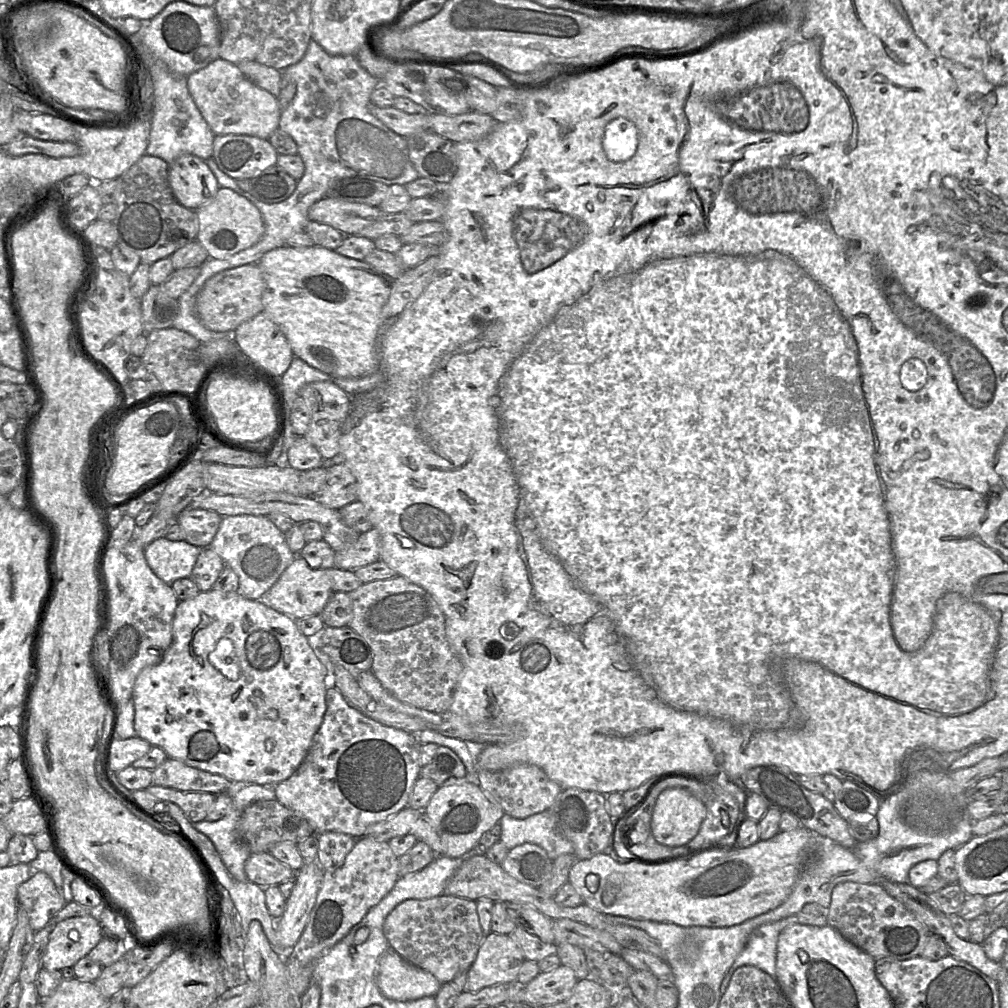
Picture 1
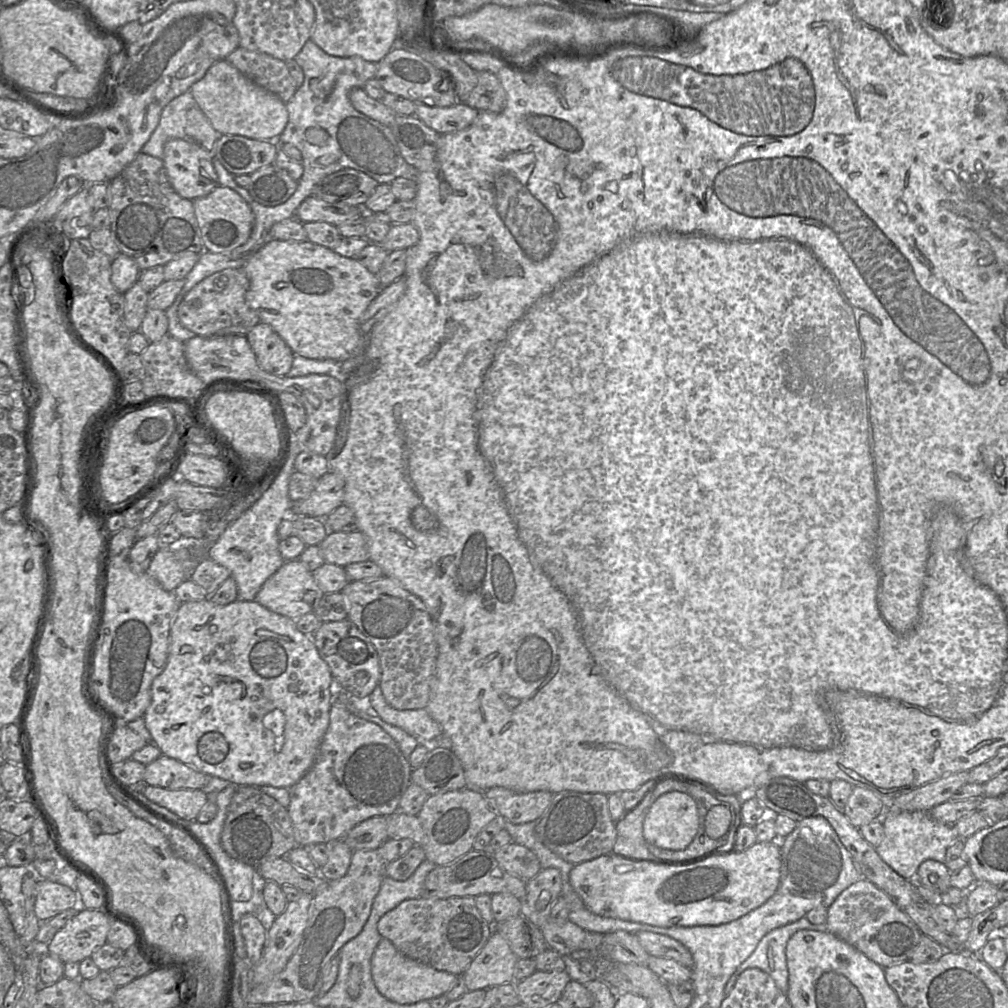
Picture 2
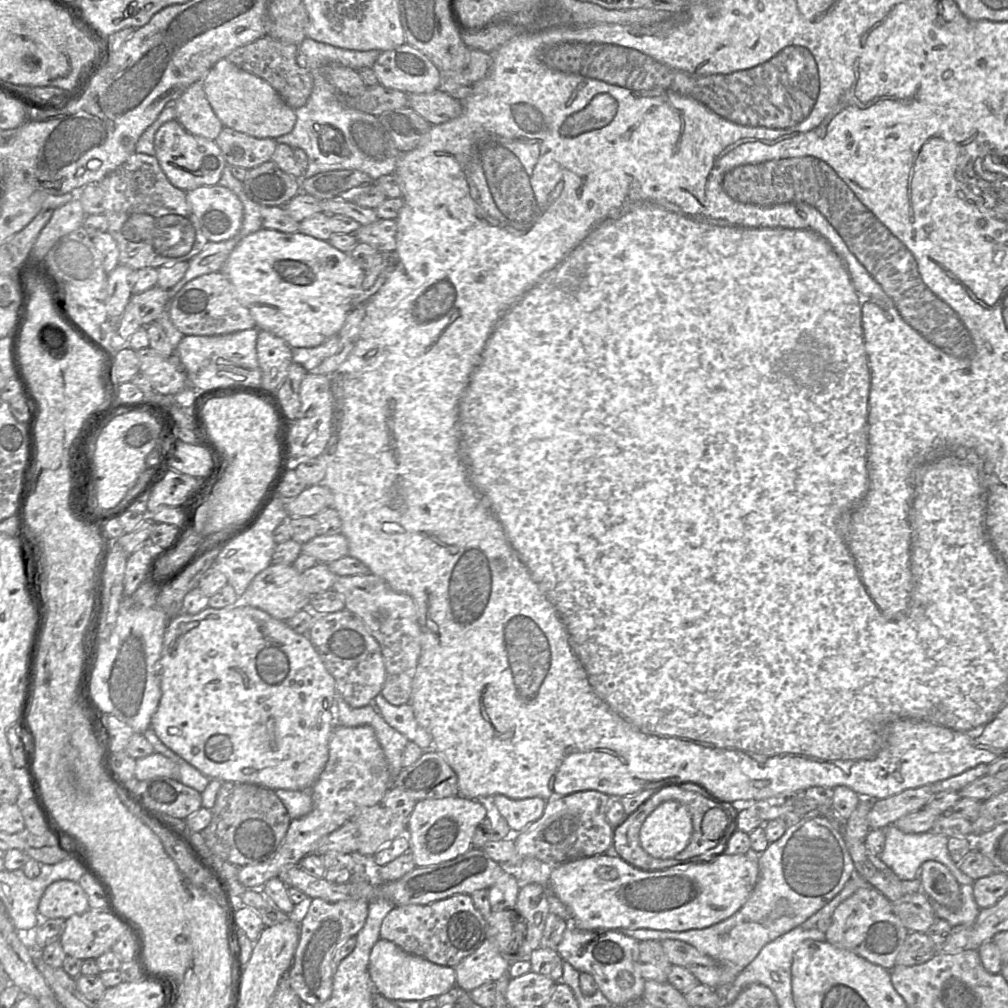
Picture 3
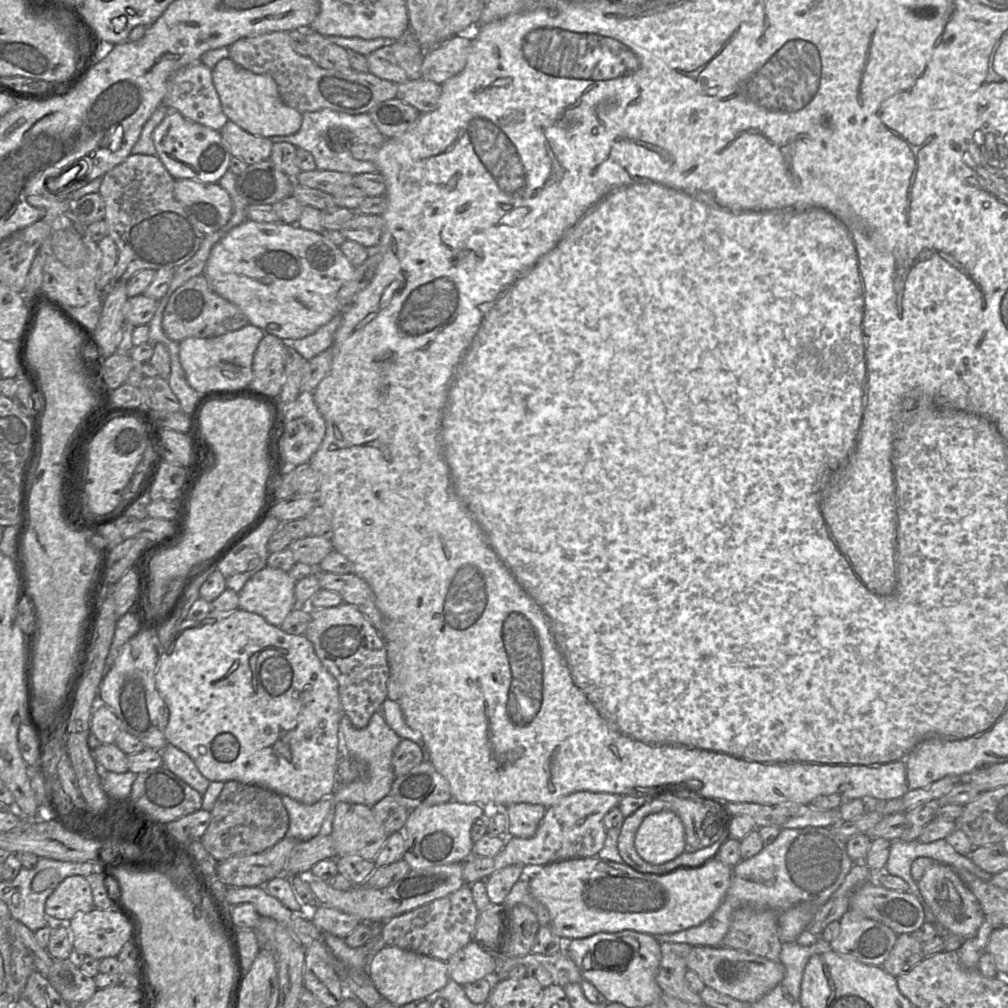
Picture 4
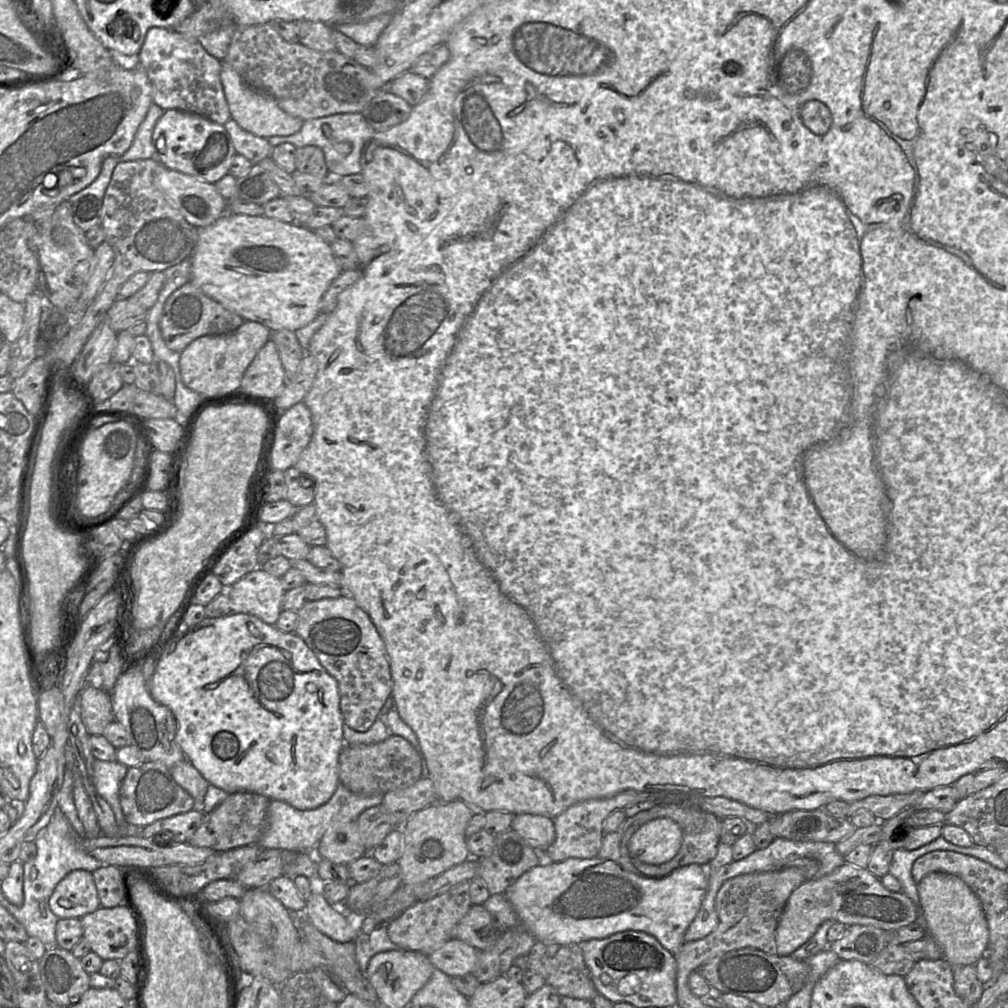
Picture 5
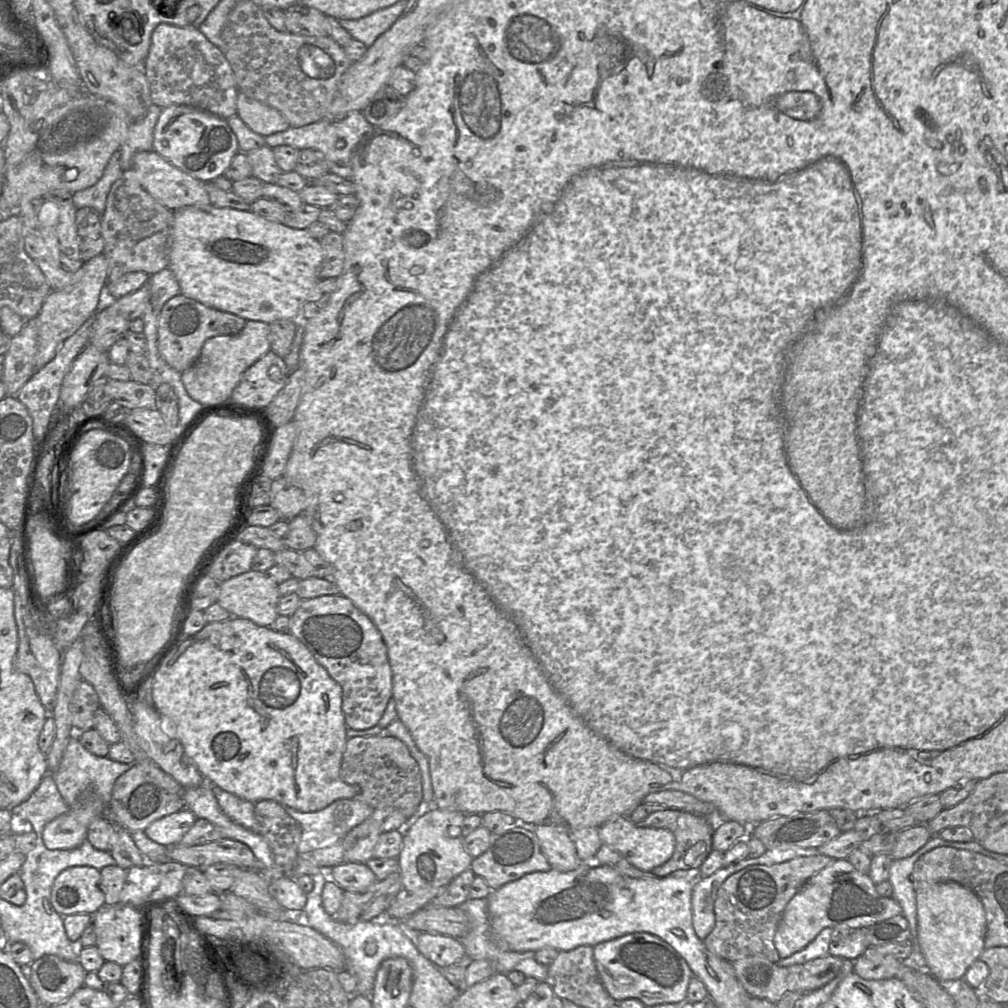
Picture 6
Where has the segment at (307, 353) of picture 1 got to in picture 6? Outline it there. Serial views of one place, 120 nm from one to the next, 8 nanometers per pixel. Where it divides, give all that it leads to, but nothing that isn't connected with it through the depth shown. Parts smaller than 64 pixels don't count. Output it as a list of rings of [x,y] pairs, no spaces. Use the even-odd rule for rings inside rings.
[[[194,205],[175,211],[174,223],[170,236],[169,268],[175,274],[180,285],[181,294],[221,311],[235,314],[245,320],[256,320],[271,324],[279,319],[299,319],[300,309],[311,295],[319,281],[318,269],[323,260],[323,250],[320,241],[313,237],[308,229],[295,229],[283,223],[266,219],[251,210],[243,211],[233,208],[220,208],[210,205]]]

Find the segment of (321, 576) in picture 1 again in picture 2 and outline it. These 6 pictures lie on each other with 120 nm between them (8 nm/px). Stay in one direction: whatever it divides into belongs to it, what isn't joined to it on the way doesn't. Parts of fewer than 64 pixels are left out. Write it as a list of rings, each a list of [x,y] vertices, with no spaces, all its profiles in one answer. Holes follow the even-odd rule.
[[[299,559],[285,561],[284,564],[262,585],[255,601],[268,610],[295,620],[314,612],[324,593],[317,585],[313,574]]]

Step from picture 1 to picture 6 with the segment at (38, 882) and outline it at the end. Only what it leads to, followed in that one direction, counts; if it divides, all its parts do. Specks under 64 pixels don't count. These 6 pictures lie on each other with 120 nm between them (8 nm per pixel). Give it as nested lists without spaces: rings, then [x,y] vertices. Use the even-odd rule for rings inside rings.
[[[91,866],[63,870],[52,886],[51,904],[62,916],[94,915],[105,905],[100,870]]]

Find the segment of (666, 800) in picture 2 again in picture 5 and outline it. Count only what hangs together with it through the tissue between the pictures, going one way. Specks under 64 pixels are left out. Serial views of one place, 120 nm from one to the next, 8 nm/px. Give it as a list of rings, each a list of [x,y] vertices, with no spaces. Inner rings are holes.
[[[656,818],[638,828],[628,842],[631,858],[645,864],[660,865],[679,851],[683,831],[671,818]]]

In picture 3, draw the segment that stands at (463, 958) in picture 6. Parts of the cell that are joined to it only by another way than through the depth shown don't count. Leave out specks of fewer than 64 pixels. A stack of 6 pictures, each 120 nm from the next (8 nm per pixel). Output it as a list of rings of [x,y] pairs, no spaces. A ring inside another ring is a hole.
[[[486,938],[474,953],[455,966],[456,985],[470,993],[507,975],[510,965],[511,962],[500,953],[495,943]]]

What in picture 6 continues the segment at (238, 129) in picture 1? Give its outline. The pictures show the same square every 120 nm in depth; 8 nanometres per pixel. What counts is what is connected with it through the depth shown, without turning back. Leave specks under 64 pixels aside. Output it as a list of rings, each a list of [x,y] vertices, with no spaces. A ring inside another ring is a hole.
[[[242,92],[237,95],[237,115],[252,131],[264,137],[290,127],[287,119],[278,110]]]

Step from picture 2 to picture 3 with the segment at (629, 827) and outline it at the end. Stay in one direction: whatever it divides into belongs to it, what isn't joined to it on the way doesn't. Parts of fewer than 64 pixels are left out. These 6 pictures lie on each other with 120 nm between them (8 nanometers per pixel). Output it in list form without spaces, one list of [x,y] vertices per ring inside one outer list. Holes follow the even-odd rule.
[[[651,797],[643,802],[635,812],[626,815],[621,824],[614,827],[612,845],[620,858],[636,868],[655,871],[684,863],[708,861],[725,851],[726,843],[722,842],[716,848],[709,850],[699,857],[687,860],[676,860],[674,858],[659,859],[649,855],[641,846],[639,838],[640,829],[648,815],[661,803],[663,803],[662,800],[655,800]]]

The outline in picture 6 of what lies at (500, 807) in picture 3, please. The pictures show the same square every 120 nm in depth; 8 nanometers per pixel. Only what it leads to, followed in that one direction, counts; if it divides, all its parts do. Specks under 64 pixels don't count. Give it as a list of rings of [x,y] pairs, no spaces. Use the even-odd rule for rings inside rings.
[[[536,825],[534,834],[552,868],[572,871],[583,864],[577,855],[570,834],[564,829],[552,825]]]

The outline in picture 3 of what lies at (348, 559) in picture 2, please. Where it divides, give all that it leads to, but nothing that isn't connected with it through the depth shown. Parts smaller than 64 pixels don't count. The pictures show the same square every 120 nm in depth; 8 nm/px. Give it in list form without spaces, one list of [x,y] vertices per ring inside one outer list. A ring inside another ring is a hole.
[[[342,533],[317,535],[301,545],[301,553],[314,557],[319,563],[329,564],[349,555],[348,541]]]

